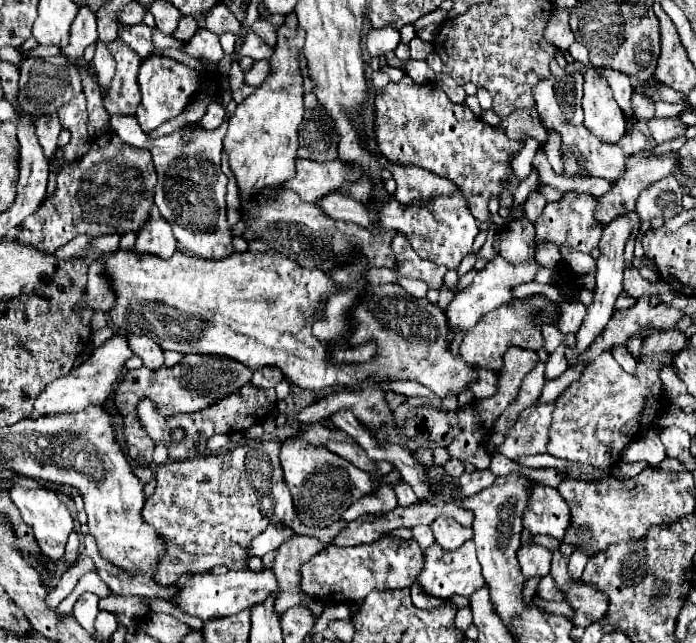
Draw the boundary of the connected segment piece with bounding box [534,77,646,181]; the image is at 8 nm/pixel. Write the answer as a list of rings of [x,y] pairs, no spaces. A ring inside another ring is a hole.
[[[546,77],[538,85],[534,85],[534,101],[536,101],[536,111],[538,119],[544,125],[546,131],[556,131],[562,137],[562,161],[564,163],[564,173],[568,177],[574,175],[588,175],[588,177],[602,177],[608,181],[618,179],[624,173],[624,163],[628,157],[640,153],[646,145],[646,137],[636,129],[636,125],[628,125],[628,132],[622,137],[622,141],[614,145],[606,145],[598,141],[598,137],[592,137],[592,133],[582,125],[582,105],[580,105],[582,93],[578,95],[572,91],[570,83],[566,77],[556,79],[556,77]],[[550,95],[550,101],[548,101]],[[548,103],[552,109],[548,109]],[[550,111],[550,113],[548,113]]]

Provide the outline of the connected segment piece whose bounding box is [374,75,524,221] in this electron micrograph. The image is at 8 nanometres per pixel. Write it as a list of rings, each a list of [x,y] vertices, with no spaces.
[[[404,75],[398,83],[388,83],[374,95],[374,139],[380,153],[390,163],[416,165],[458,185],[470,213],[478,221],[488,221],[488,201],[498,197],[506,175],[508,155],[522,151],[522,141],[510,141],[504,129],[492,129],[478,119],[468,105],[452,103],[436,83],[414,83]]]

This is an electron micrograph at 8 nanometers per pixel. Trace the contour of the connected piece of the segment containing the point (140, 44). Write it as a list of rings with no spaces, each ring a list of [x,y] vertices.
[[[144,23],[132,25],[132,27],[120,27],[118,29],[118,37],[130,45],[130,49],[134,49],[142,59],[150,57],[154,53],[154,45],[152,45],[152,29]]]

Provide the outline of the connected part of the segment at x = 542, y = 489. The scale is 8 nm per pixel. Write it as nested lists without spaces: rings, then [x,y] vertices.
[[[534,485],[528,507],[524,511],[524,529],[532,535],[550,535],[562,543],[570,527],[570,507],[562,495],[546,485]]]

